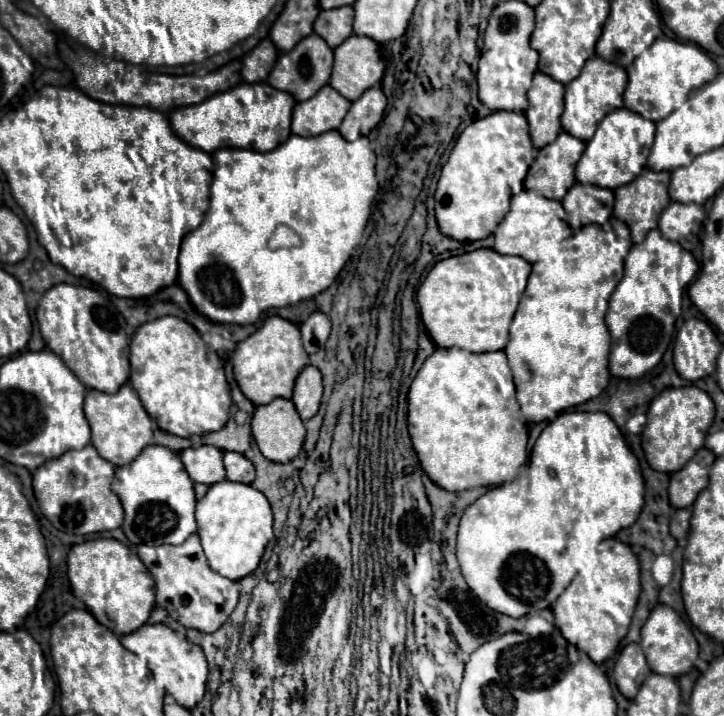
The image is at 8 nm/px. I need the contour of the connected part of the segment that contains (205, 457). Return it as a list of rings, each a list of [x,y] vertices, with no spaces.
[[[200,446],[200,448],[186,448],[180,452],[184,468],[194,482],[202,484],[216,484],[226,478],[226,470],[222,464],[222,450],[216,446]]]

